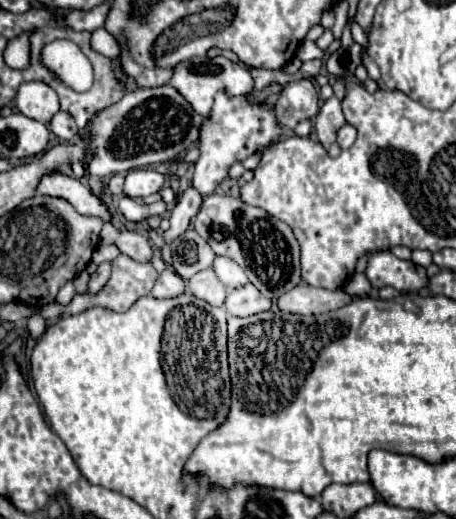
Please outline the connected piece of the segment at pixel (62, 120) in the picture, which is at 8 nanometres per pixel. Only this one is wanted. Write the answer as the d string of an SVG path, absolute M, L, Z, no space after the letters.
M57 112L53 116L53 120L49 122L49 128L55 136L59 136L63 140L71 140L77 134L77 124L73 122L71 114L65 114L65 112Z

